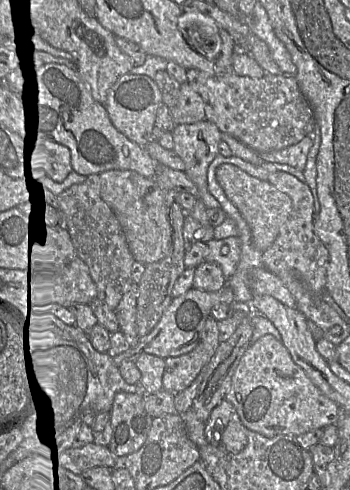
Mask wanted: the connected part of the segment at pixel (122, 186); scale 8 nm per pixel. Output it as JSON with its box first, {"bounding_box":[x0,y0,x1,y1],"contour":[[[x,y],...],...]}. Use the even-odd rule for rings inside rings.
{"bounding_box":[99,170,171,265],"contour":[[[108,170],[100,173],[99,179],[100,195],[116,216],[135,261],[147,265],[169,255],[171,252],[171,226],[164,201],[164,191],[154,178],[146,178],[132,170]]]}

